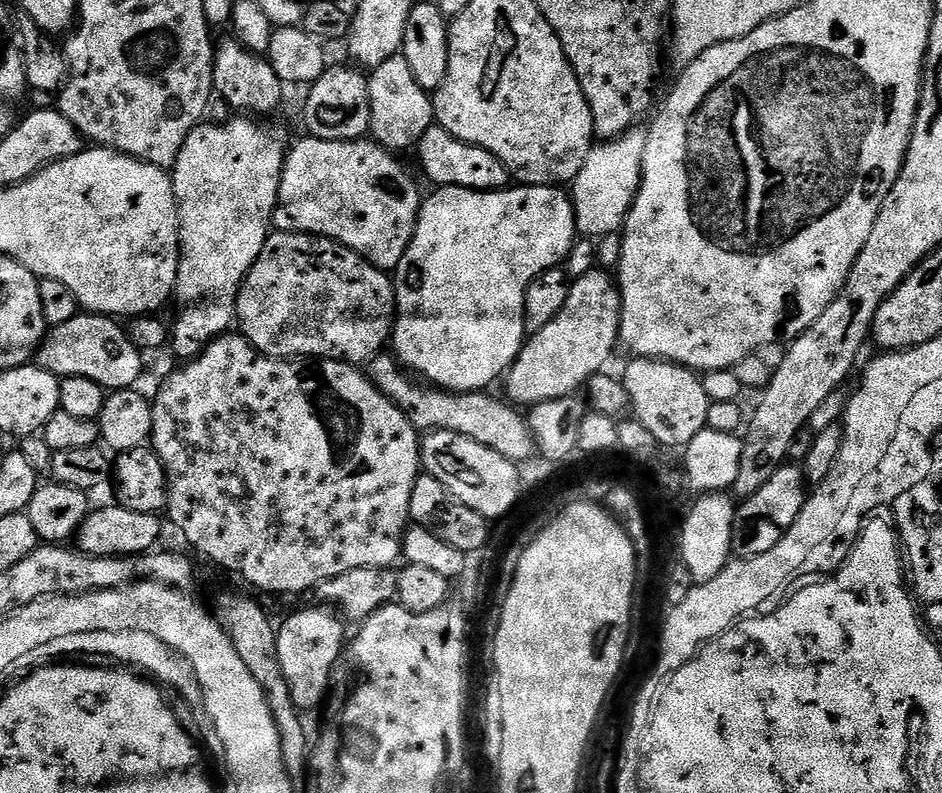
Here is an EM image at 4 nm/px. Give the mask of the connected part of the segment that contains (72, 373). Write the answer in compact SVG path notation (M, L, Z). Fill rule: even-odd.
M81 314L51 329L38 349L38 364L58 377L90 378L105 390L128 390L140 376L144 364L140 349L130 342L127 331L111 316Z

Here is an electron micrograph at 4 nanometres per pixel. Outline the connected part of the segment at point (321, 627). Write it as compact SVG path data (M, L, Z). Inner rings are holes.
M319 607L304 608L286 617L284 625L281 623L276 630L278 666L282 666L286 686L290 686L290 698L294 698L296 707L301 710L319 709L325 703L334 684L332 671L340 660L340 651L346 648L345 621L331 607Z

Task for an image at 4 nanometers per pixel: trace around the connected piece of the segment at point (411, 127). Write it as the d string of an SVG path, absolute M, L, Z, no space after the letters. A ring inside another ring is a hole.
M389 62L371 69L368 97L372 111L371 139L393 154L401 154L407 148L415 149L422 134L432 128L432 96L414 82L414 74L410 74L410 66L406 63Z

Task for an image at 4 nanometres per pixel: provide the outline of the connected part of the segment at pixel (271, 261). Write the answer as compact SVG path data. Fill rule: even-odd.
M276 230L269 235L266 246L262 246L262 254L258 254L258 262L254 262L250 274L244 279L236 303L236 319L244 339L249 340L263 356L274 356L278 360L323 358L364 366L385 351L394 331L394 280L387 271L375 268L337 240Z

